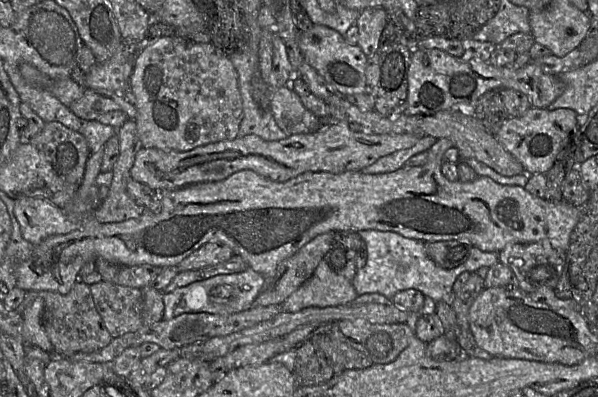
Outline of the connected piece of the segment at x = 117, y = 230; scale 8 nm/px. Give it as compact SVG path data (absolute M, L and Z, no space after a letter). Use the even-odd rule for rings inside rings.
M439 138L427 150L425 164L403 166L392 172L377 174L365 174L358 170L342 173L309 171L286 181L274 181L253 170L243 169L221 181L199 182L174 190L160 190L162 210L159 213L145 209L137 218L114 223L101 223L94 215L107 195L107 188L101 188L97 184L103 153L100 149L90 153L82 182L69 206L63 209L76 223L76 228L66 234L49 236L35 245L31 256L16 268L16 286L25 291L54 291L65 295L79 279L78 273L82 266L96 257L121 266L177 266L207 242L228 245L234 254L241 256L267 283L275 277L282 261L317 235L367 229L393 231L403 237L423 242L462 240L485 252L498 253L510 244L540 241L548 241L563 253L568 250L570 236L580 219L582 207L564 200L551 202L531 194L522 186L502 185L487 176L478 176L470 182L450 181L442 174L441 164L444 152L453 146L450 139Z

